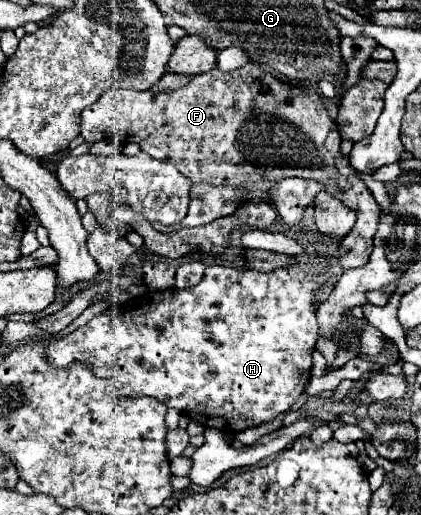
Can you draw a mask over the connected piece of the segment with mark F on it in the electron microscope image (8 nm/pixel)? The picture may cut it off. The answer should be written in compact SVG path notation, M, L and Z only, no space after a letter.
M246 63L244 67L240 69L234 69L230 73L224 73L220 69L212 69L208 73L202 73L202 75L196 75L190 79L190 83L178 91L168 91L168 93L154 93L154 91L130 91L130 89L122 89L122 87L114 87L106 93L102 93L102 97L86 107L82 111L82 123L80 123L80 135L88 141L88 143L94 143L94 141L100 141L100 139L118 139L118 141L128 141L128 143L138 143L140 149L144 153L148 153L150 157L156 157L160 161L170 161L172 165L176 165L180 169L182 175L186 175L192 183L210 183L210 185L244 185L250 181L250 177L254 179L268 179L268 181L280 181L280 179L286 179L286 177L300 177L300 179L316 179L324 185L324 191L328 191L330 195L334 195L336 199L340 199L346 207L354 209L354 213L358 215L356 219L356 225L354 229L348 233L348 237L344 237L340 241L340 247L336 251L336 259L338 259L338 265L342 269L356 269L356 267L362 267L368 263L368 257L372 253L372 239L374 239L374 233L378 229L378 219L380 219L380 207L376 205L376 199L372 197L372 193L368 191L368 187L364 185L364 181L360 181L356 177L356 171L350 167L348 163L348 157L340 157L340 135L336 133L336 125L330 121L328 117L328 111L322 103L322 97L314 91L314 89L306 89L306 87L296 87L296 85L290 85L290 83L284 83L280 81L278 77L274 77L272 73L266 73L260 65L256 63Z

